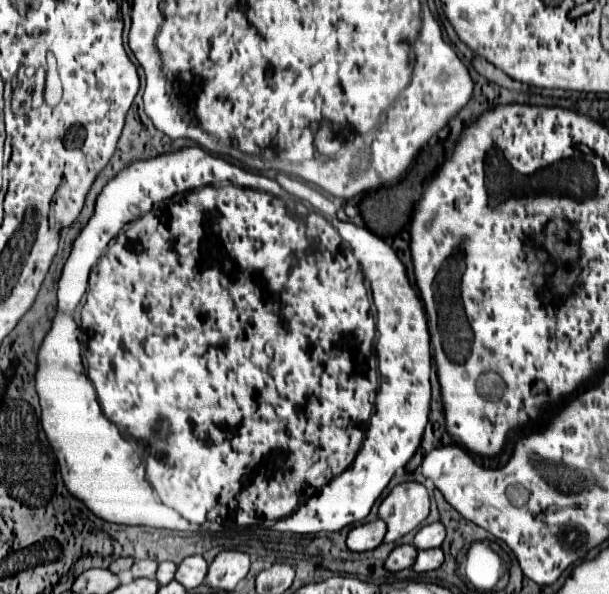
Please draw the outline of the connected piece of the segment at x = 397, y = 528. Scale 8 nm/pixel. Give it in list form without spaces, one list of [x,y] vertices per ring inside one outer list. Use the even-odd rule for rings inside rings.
[[[420,483],[396,485],[380,503],[378,519],[386,523],[384,543],[394,543],[416,529],[430,513],[430,497]]]

